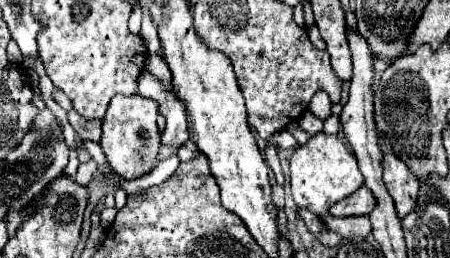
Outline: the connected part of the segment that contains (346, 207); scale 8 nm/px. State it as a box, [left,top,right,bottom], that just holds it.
[329,188,375,218]

